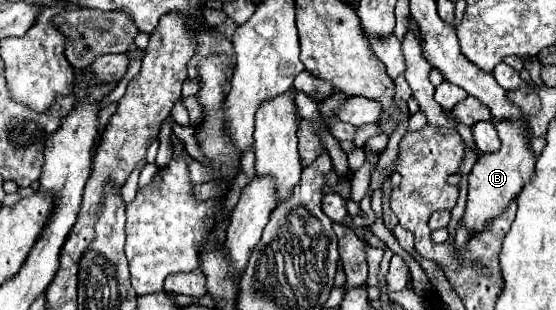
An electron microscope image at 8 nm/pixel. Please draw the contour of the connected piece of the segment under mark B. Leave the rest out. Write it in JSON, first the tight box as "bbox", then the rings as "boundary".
{"bbox":[461,86,539,234],"boundary":[[[525,86],[523,90],[509,92],[509,96],[513,98],[515,104],[519,104],[523,108],[523,120],[519,124],[507,122],[507,120],[501,120],[501,122],[493,120],[493,124],[499,132],[501,150],[495,154],[481,154],[469,174],[467,208],[465,208],[465,216],[461,220],[461,226],[469,234],[483,232],[491,220],[495,220],[499,214],[503,214],[503,210],[511,204],[511,200],[515,200],[519,196],[523,186],[529,184],[529,180],[533,176],[535,154],[531,150],[531,130],[527,126],[527,118],[539,110],[539,98],[535,96],[533,86]]]}

